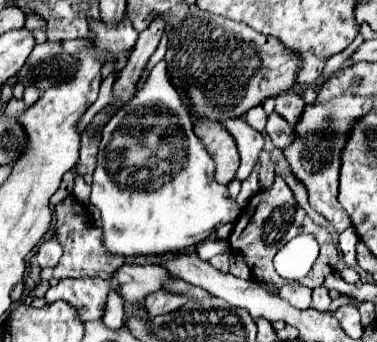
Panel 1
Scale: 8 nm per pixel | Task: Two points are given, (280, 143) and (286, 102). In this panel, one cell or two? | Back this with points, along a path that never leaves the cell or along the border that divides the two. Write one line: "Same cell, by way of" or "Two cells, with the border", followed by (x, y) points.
Two cells, with the border (275, 112), (279, 113), (279, 115), (281, 115), (281, 117), (285, 119), (285, 121), (289, 123), (289, 125), (292, 128), (294, 128)

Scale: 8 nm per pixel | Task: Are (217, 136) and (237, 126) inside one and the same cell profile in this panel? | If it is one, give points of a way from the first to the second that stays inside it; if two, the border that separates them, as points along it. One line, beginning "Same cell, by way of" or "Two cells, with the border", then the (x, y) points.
Two cells, with the border (219, 122), (233, 136), (234, 142), (236, 143), (238, 149), (240, 165), (236, 174), (236, 178)

